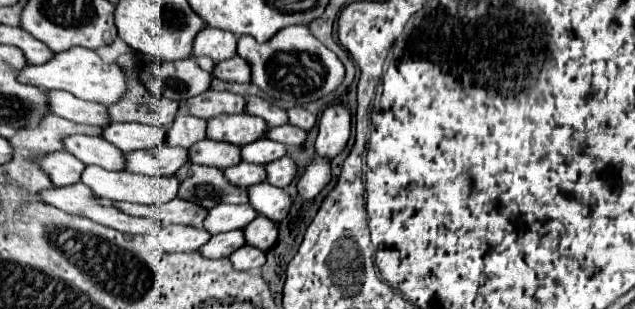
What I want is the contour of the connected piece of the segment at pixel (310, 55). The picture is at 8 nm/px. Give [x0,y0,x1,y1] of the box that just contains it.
[237,26,345,106]

